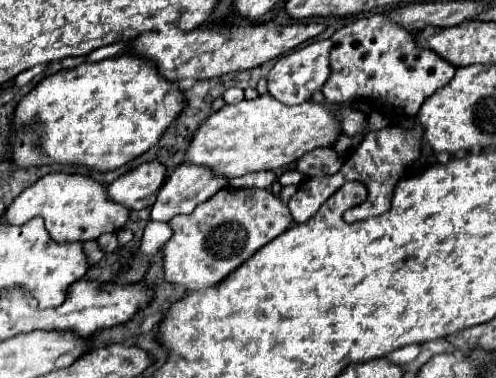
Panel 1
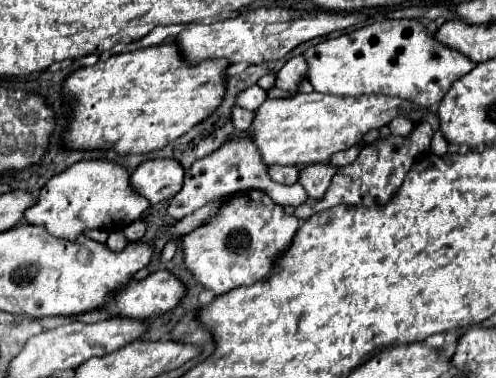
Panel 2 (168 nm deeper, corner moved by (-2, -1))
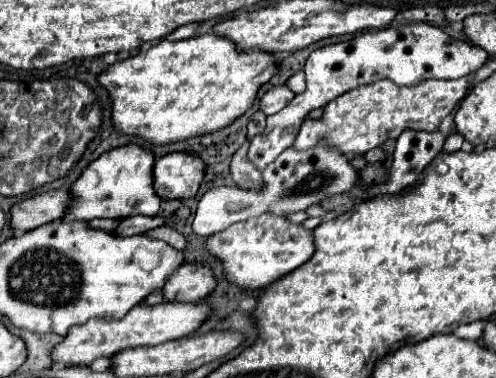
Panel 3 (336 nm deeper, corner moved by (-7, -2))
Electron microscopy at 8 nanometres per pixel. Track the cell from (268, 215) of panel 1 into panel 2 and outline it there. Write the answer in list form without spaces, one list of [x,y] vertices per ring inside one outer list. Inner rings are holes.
[[[245,191],[227,199],[217,217],[207,225],[183,237],[185,265],[203,287],[223,295],[235,287],[253,285],[267,277],[277,257],[289,249],[297,229],[299,219],[287,215],[263,191]]]

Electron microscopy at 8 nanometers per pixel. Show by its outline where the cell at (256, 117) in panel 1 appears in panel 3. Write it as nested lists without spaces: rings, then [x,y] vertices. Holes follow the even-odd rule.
[[[474,74],[460,80],[424,80],[410,88],[396,86],[390,80],[378,80],[374,84],[360,86],[328,102],[322,110],[322,118],[306,118],[292,148],[310,150],[322,144],[328,148],[338,148],[346,156],[362,156],[368,150],[380,146],[384,140],[398,138],[404,128],[434,132],[438,130],[442,118],[448,116],[462,100],[472,80]]]

